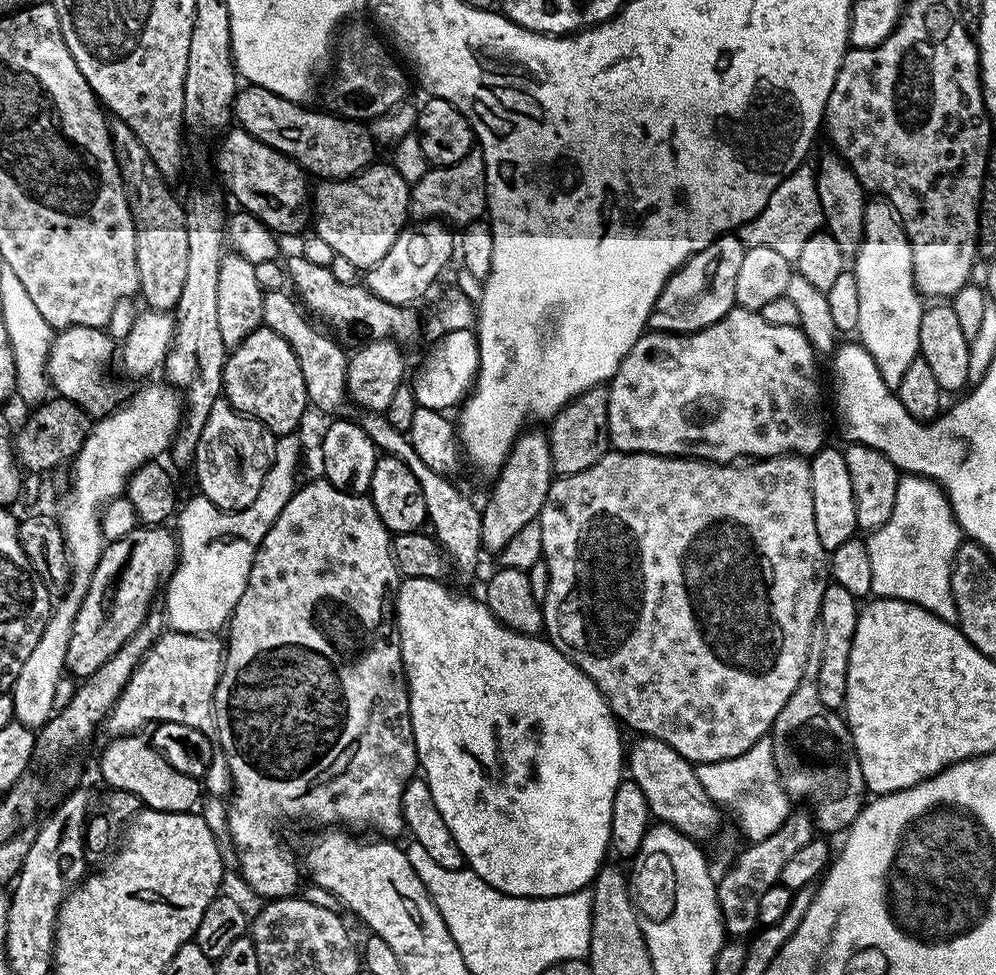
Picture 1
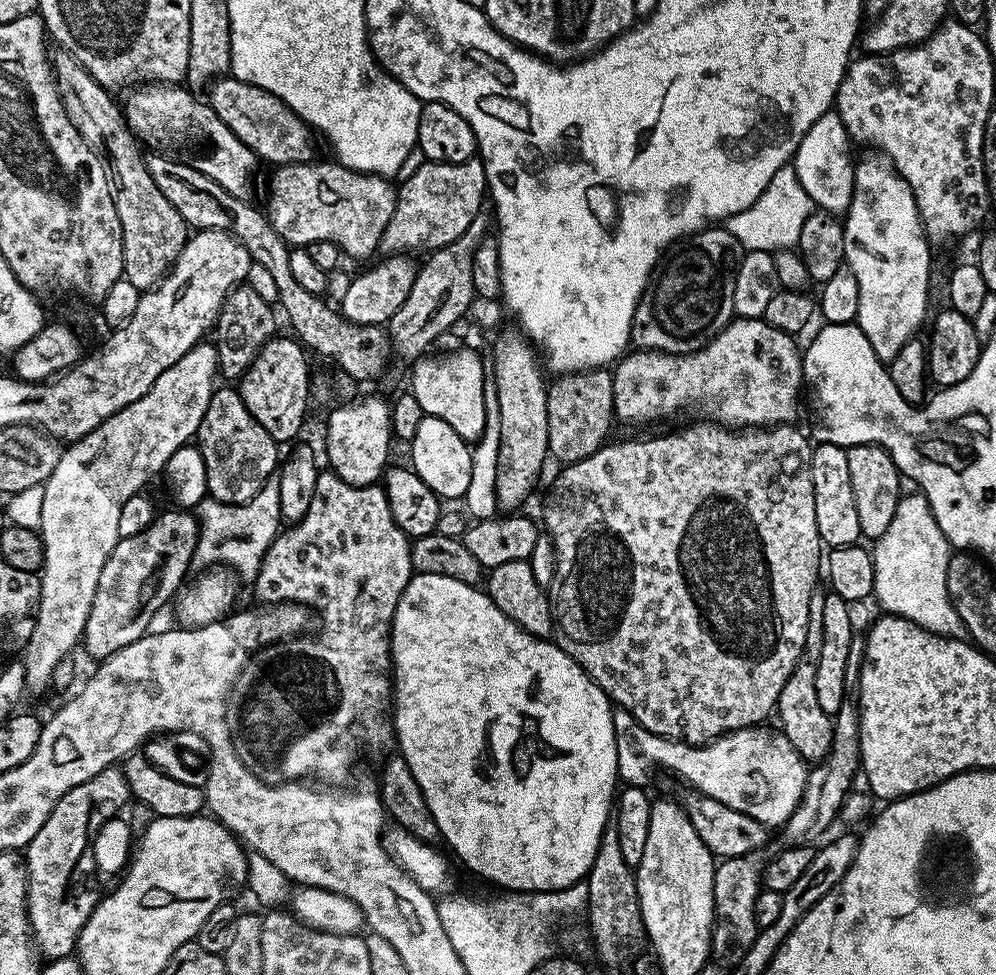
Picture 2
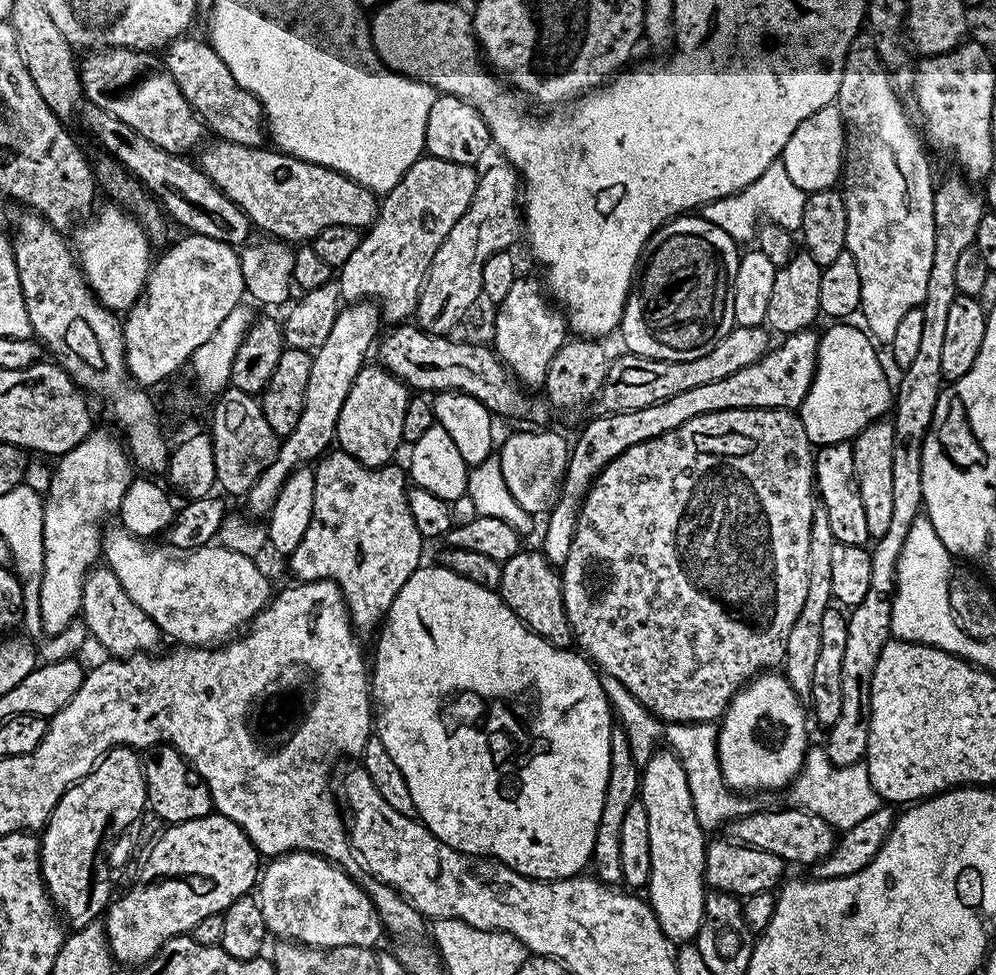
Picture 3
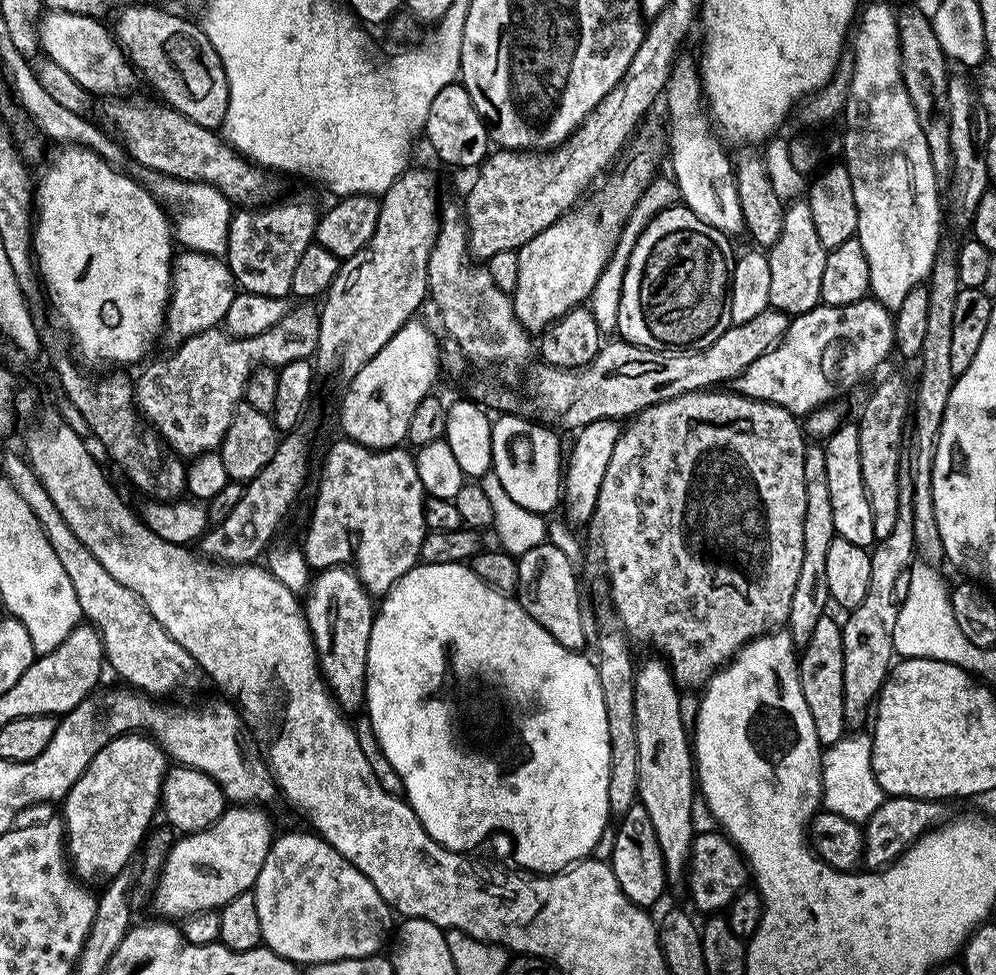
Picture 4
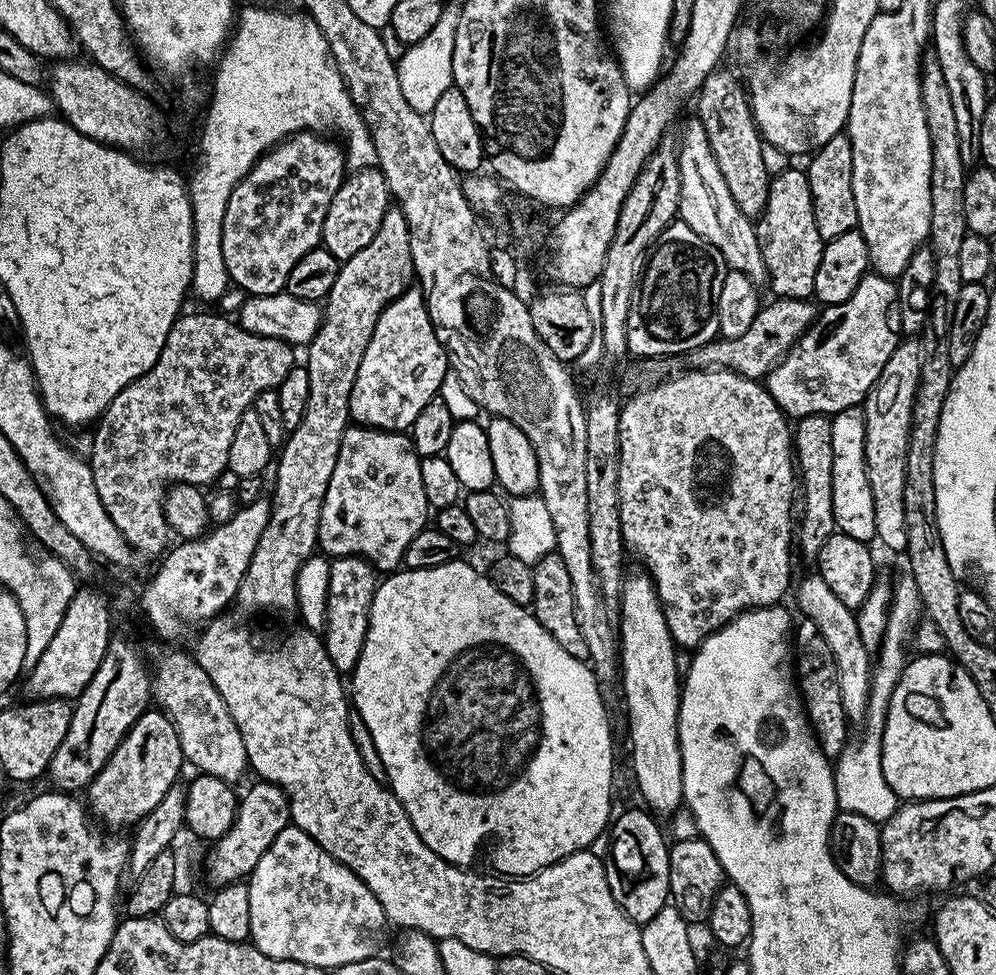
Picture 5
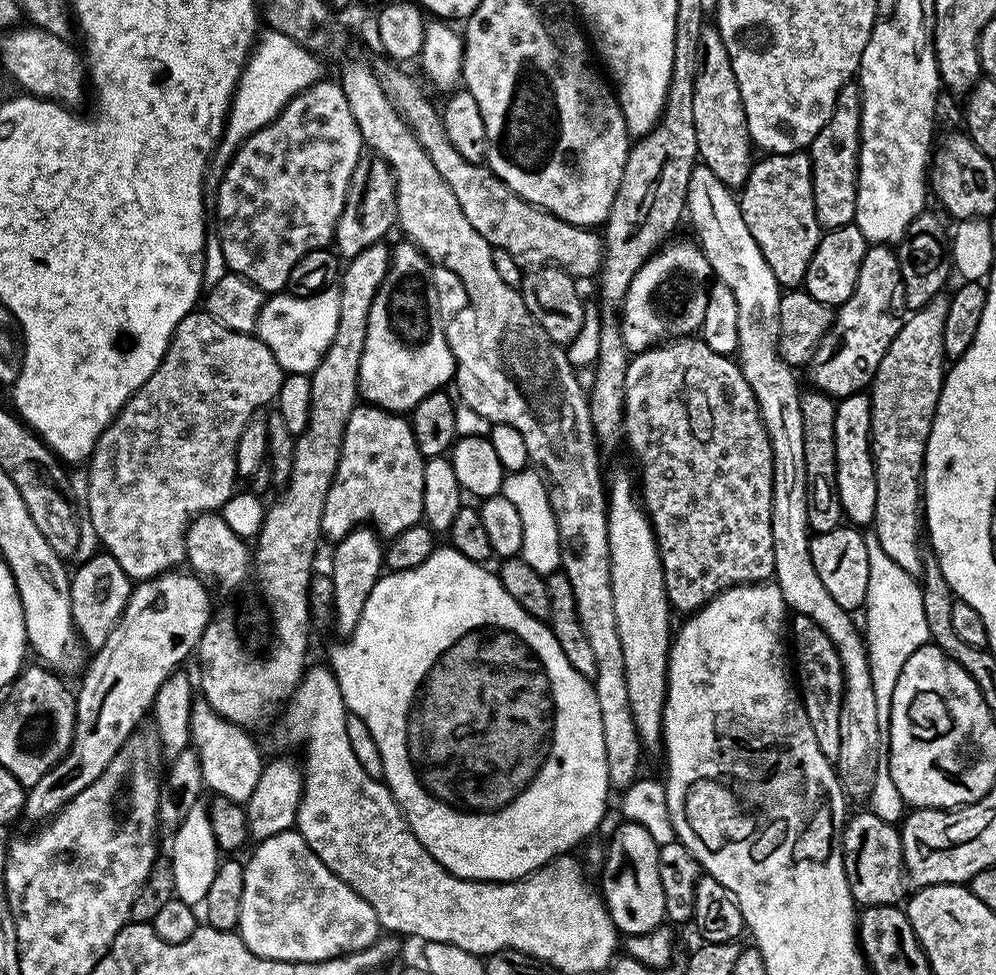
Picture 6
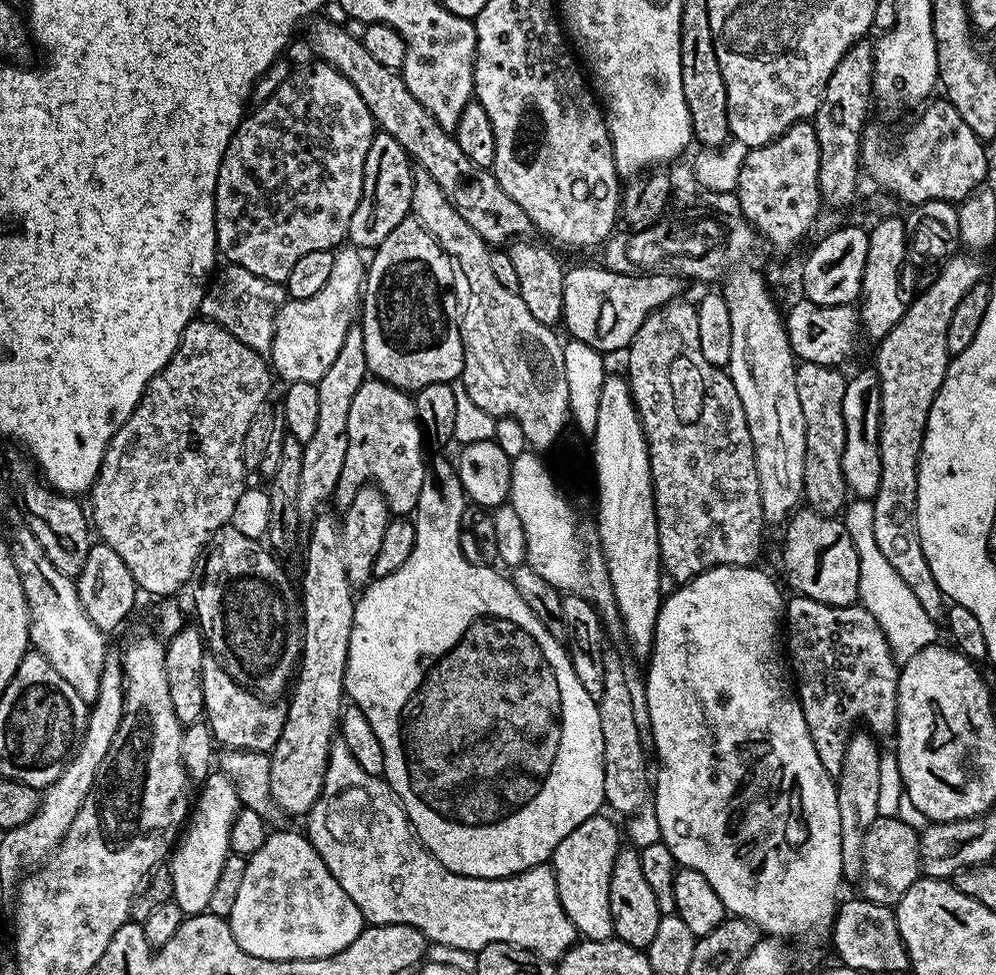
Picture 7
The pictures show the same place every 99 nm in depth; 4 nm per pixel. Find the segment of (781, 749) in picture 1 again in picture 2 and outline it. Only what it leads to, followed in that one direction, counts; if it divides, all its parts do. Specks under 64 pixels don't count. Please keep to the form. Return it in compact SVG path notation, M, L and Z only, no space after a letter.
M817 590L812 593L808 607L806 622L806 642L800 660L794 666L790 678L786 678L786 686L782 686L782 694L776 703L776 712L780 716L779 727L790 740L790 744L801 755L804 761L819 762L830 750L832 741L833 717L827 716L818 706L818 694L814 694L814 670L820 651L822 650L822 602L825 593Z

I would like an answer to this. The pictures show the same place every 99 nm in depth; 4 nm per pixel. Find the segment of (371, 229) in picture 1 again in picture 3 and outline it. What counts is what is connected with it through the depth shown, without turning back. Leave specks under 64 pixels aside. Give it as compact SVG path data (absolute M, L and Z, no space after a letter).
M221 139L212 143L216 144L201 154L198 167L269 237L285 242L308 242L330 226L367 230L376 220L377 193L326 166L287 156L268 146L251 148Z

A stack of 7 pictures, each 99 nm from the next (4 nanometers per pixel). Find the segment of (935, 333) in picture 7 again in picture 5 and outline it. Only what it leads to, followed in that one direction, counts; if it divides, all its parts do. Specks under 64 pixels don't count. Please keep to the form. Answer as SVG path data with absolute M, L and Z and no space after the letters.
M912 338L901 339L862 405L866 418L866 474L870 478L870 494L874 494L876 540L898 554L903 553L906 546L906 510L902 497L906 486L906 450L919 377L920 344Z

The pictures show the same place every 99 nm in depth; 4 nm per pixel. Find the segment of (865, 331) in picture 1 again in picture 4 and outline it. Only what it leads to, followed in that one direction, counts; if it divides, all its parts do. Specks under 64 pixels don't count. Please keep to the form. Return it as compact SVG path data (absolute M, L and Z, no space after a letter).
M866 8L859 13L854 39L850 44L852 80L848 84L848 97L842 113L842 121L848 127L848 133L844 136L842 163L850 174L850 186L854 186L854 206L858 206L858 226L854 239L862 246L862 254L866 254L870 272L868 287L882 306L894 310L902 306L902 298L906 298L910 290L921 287L932 274L936 251L942 246L942 192L936 189L938 181L930 150L902 82L896 15L893 9Z

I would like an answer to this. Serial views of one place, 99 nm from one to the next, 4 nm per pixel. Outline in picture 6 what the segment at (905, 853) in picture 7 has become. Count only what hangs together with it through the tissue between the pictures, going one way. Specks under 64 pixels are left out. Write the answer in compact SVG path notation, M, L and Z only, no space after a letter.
M864 810L857 816L850 817L845 828L843 825L840 845L844 847L844 869L850 886L850 894L856 899L857 905L864 908L886 906L887 904L899 905L905 899L906 873L902 858L902 842L899 827L895 823L883 821L873 811Z

